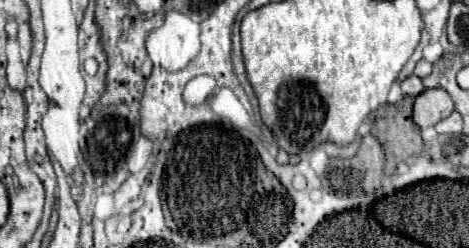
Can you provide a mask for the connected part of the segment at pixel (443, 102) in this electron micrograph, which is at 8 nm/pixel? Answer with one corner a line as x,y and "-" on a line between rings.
431,88
421,92
415,98
415,108
413,108
413,122
419,128
435,126
443,118
447,118
453,112
453,100
449,94
441,88

